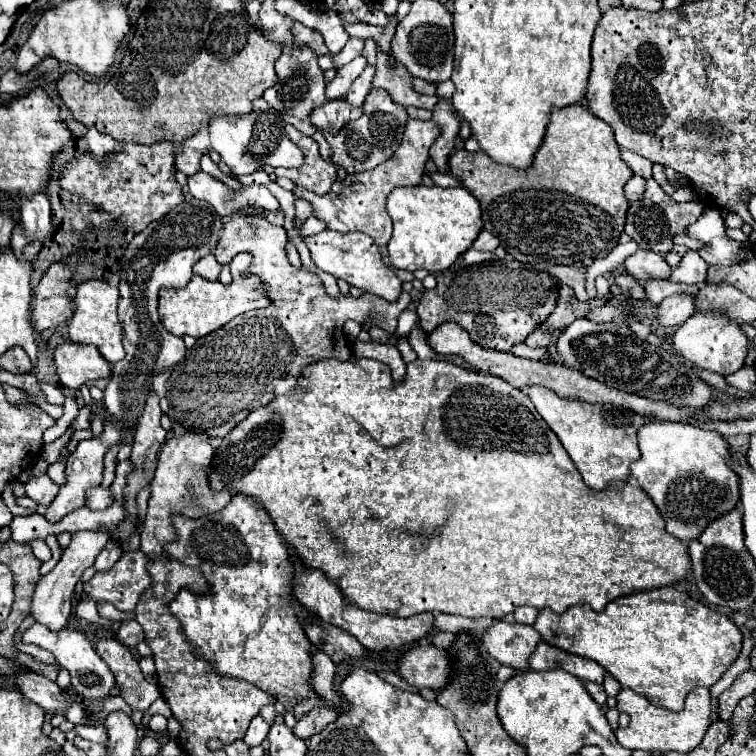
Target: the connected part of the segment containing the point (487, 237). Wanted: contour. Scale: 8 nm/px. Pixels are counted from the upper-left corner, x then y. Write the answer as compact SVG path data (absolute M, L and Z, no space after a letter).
M484 229L480 231L480 235L478 235L478 239L474 241L474 249L480 249L480 251L496 251L496 247L498 247L498 239L492 235L492 233L486 233Z

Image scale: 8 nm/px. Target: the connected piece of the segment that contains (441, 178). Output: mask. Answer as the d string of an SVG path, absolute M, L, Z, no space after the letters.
M430 173L430 177L440 187L458 187L460 185L460 181L456 177L452 177L450 173Z

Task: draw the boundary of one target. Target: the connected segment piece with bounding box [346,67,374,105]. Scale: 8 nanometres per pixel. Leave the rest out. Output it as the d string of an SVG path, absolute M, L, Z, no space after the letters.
M366 67L362 71L362 75L352 83L348 95L346 95L346 101L350 105L362 105L366 95L370 93L370 85L372 85L372 77L374 77L374 67Z

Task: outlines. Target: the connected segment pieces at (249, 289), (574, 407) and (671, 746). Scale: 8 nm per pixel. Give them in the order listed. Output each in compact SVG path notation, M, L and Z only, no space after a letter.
M243 252L234 257L230 263L233 281L230 285L222 285L220 281L208 281L200 275L194 275L186 287L182 289L162 289L158 299L158 313L164 329L172 335L184 337L204 337L228 321L232 321L236 315L242 315L252 309L268 307L270 299L266 299L258 289L258 277L242 277L242 270L247 270L252 263L252 255Z
M538 385L528 389L528 397L542 415L542 419L548 423L548 427L558 435L560 443L568 451L570 459L574 461L590 489L602 491L616 481L626 483L630 479L630 463L640 457L636 433L648 421L648 417L628 411L624 407L602 409L602 405L560 399L554 391Z
M704 687L694 689L688 697L686 697L686 707L680 713L674 713L670 709L662 709L652 705L646 697L634 693L632 689L622 689L618 693L618 711L630 715L630 723L628 727L620 727L614 731L616 739L620 741L622 747L634 751L634 749L642 749L642 751L658 751L658 753L670 753L670 751L678 751L678 753L690 753L692 749L696 749L696 745L700 743L700 739L706 735L708 727L710 727L710 691L706 691Z

